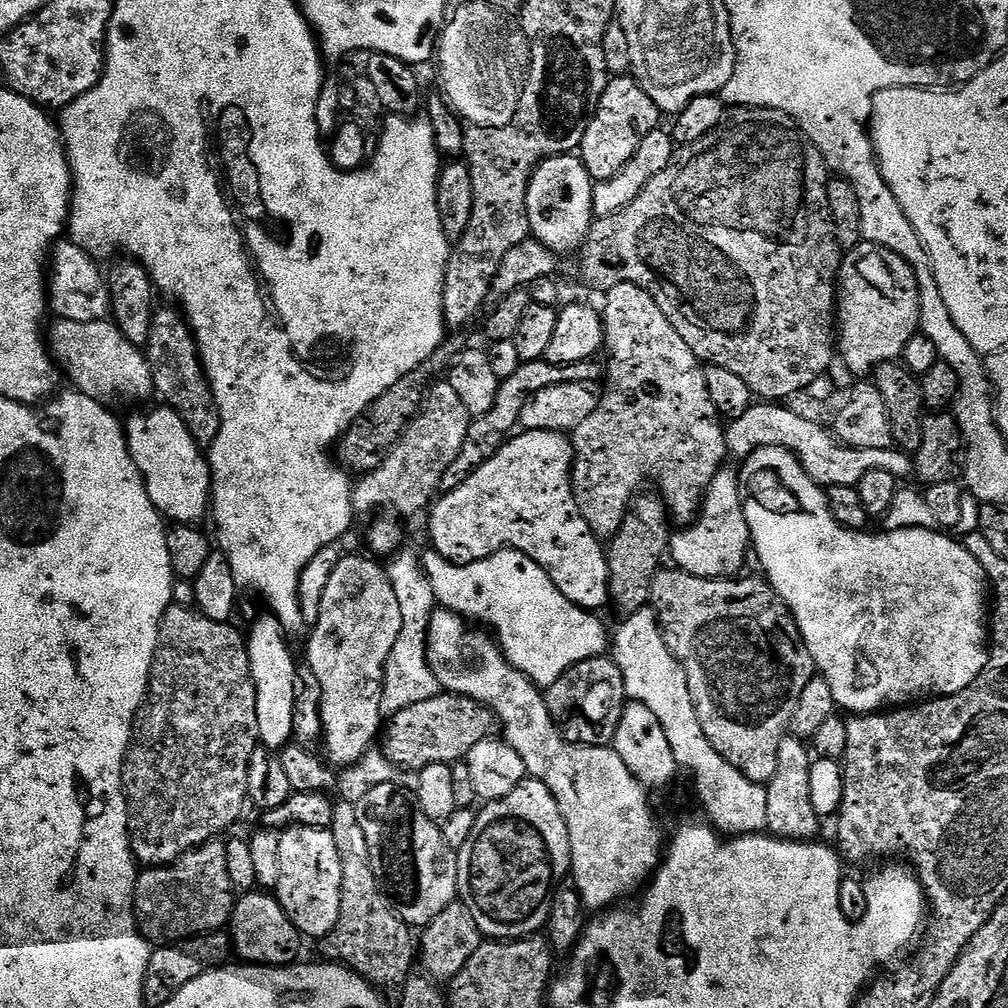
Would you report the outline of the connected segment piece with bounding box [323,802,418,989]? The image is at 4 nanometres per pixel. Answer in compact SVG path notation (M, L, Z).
M341 802L335 805L330 831L339 842L344 862L344 915L336 929L323 941L324 948L332 955L329 957L333 961L360 973L373 985L381 989L399 989L413 975L412 966L418 960L418 940L416 934L413 934L415 931L400 917L393 897L385 887L383 890L372 868L368 836L356 817L354 805Z

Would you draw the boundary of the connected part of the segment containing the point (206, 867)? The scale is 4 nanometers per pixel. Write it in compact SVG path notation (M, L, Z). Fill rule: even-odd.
M220 838L211 840L172 864L148 866L137 875L138 920L153 941L175 942L218 932L231 921L238 892L232 889L232 868L228 865L228 848L224 842Z

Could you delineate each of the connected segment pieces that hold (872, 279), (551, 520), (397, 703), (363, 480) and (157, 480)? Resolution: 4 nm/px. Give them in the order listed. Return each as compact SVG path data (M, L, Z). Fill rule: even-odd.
M860 242L860 245L851 253L845 255L844 263L840 265L840 279L838 281L838 352L847 362L849 369L857 377L864 378L875 373L876 367L884 364L887 360L899 361L903 357L907 344L916 333L920 332L920 277L917 276L915 268L899 256L893 248L886 244L873 244L871 242Z
M524 430L513 435L462 486L444 492L431 505L431 547L452 564L473 564L506 547L525 552L547 570L570 602L600 610L610 600L608 558L601 537L580 513L572 488L573 459L571 439L563 432Z
M401 547L387 565L394 594L398 594L398 606L402 606L402 634L398 634L398 642L394 642L394 650L390 650L390 658L384 667L384 693L380 707L381 713L384 714L406 710L406 706L426 702L426 698L434 698L442 691L428 661L428 627L438 601L430 578L424 571L421 549L408 547Z
M435 384L427 389L424 407L408 423L407 430L389 451L387 458L373 472L359 477L352 494L357 513L394 508L401 512L398 513L401 517L412 516L424 507L425 511L433 503L442 476L446 470L450 470L450 462L462 454L462 442L466 442L466 434L474 419L466 410L466 402L461 398L460 391L453 384Z
M165 407L154 409L149 416L132 416L126 420L128 448L132 451L132 460L144 476L144 485L148 487L148 493L156 509L176 524L195 525L207 512L208 515L210 512L210 501L214 496L212 466L205 449L192 436L191 429L188 428L176 408Z

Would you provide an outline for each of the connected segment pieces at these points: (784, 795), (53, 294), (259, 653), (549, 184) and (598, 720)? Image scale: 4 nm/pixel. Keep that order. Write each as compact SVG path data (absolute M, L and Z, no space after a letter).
M790 734L782 742L778 752L778 770L774 778L766 785L770 809L767 831L771 835L787 840L811 841L815 837L812 835L819 830L822 824L822 818L815 812L811 801L810 780L814 756L809 745L804 744L807 743L795 734Z
M64 238L55 245L50 260L50 306L62 320L92 322L106 320L114 312L114 288L97 257L87 248Z
M275 623L272 624L266 625L265 628L260 624L254 625L252 640L250 636L247 646L248 654L252 657L252 677L256 680L260 744L265 748L283 750L294 740L292 731L298 663L296 664L295 658L290 653L284 652L285 633Z
M561 154L542 161L536 167L528 187L528 217L532 223L532 236L557 253L579 249L587 240L588 231L594 223L593 187L593 178L579 155Z
M604 656L578 662L548 687L546 699L548 713L556 721L564 739L571 744L589 744L595 748L611 745L616 739L618 722L622 722L626 703L622 670L615 660Z

